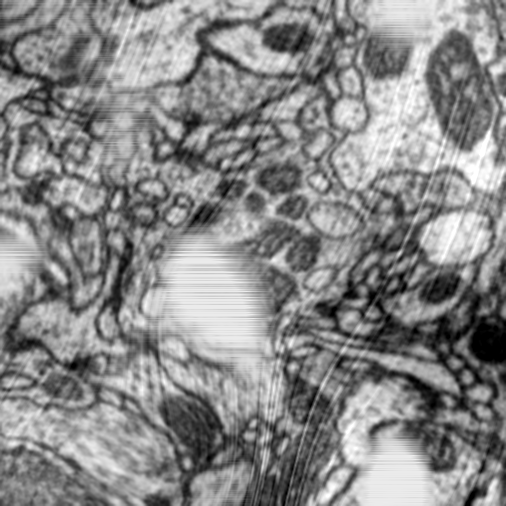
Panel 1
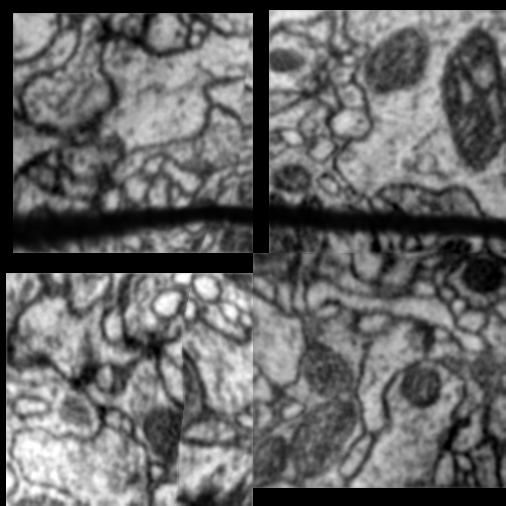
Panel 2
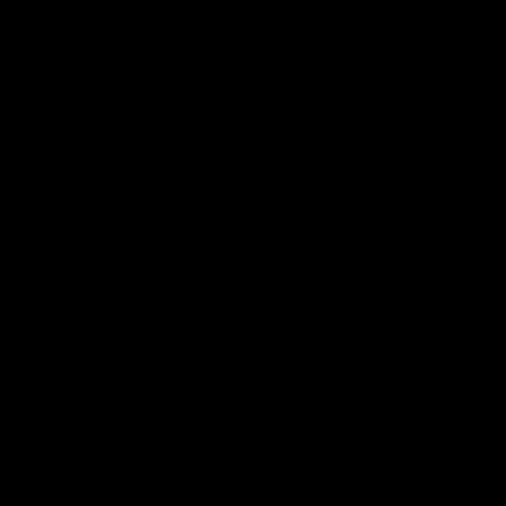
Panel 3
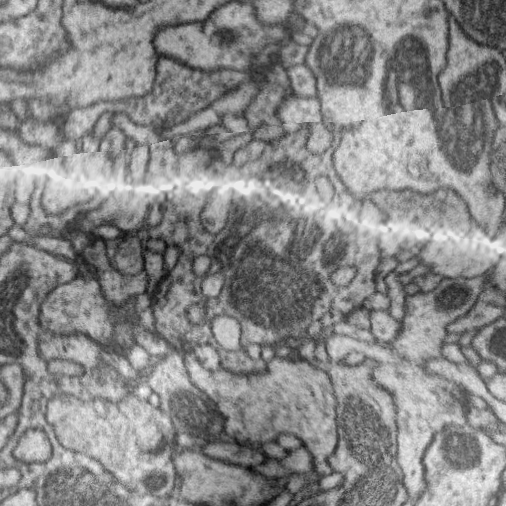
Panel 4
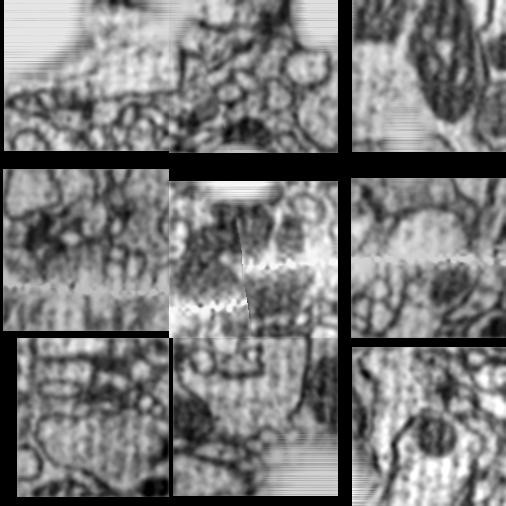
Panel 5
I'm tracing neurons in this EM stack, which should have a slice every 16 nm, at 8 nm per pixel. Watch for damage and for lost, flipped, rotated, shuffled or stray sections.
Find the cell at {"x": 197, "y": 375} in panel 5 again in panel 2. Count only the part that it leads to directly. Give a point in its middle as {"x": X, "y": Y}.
{"x": 265, "y": 335}

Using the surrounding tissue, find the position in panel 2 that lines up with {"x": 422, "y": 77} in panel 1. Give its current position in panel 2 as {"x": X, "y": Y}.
{"x": 438, "y": 84}

